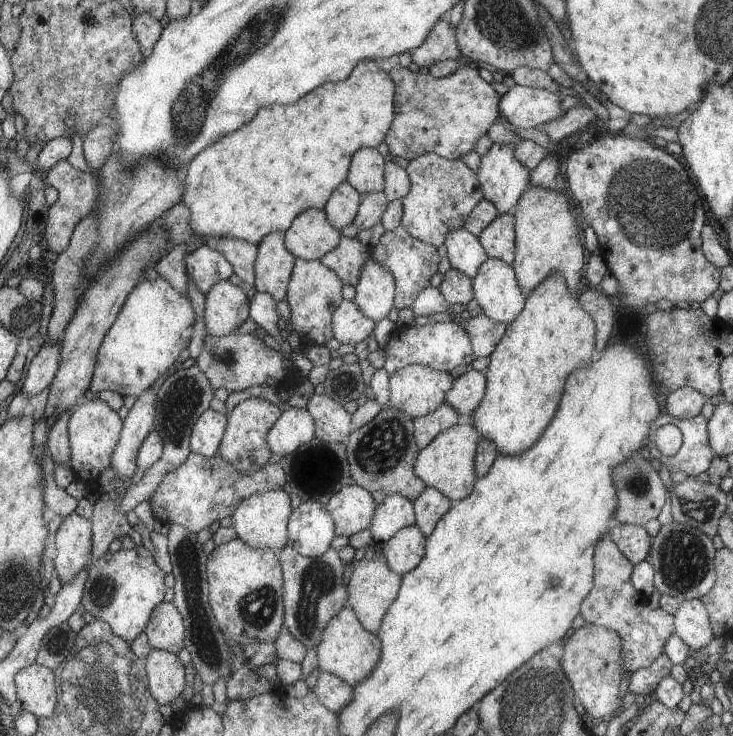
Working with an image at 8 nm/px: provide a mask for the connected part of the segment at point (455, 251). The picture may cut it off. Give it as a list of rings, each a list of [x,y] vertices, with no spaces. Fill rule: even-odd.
[[[467,229],[452,231],[447,236],[447,257],[451,268],[474,278],[487,262],[487,251],[475,234]]]

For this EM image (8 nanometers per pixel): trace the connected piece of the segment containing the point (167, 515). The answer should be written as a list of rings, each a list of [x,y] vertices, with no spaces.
[[[191,452],[180,468],[172,470],[162,479],[149,503],[155,518],[160,522],[178,523],[190,532],[199,533],[214,522],[232,516],[248,496],[268,490],[282,490],[284,484],[286,474],[278,466],[277,459],[258,468],[254,474],[244,474],[219,454],[208,458]]]

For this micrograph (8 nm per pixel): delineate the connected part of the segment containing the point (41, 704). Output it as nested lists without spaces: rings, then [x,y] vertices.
[[[38,663],[20,670],[15,676],[19,689],[16,709],[31,712],[38,719],[54,715],[59,700],[55,678],[55,671]]]

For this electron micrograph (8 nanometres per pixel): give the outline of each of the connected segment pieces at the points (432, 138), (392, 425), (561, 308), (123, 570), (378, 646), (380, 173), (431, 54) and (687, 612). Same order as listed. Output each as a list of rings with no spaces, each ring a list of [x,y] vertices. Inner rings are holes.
[[[398,64],[390,70],[396,86],[394,95],[394,120],[392,120],[391,132],[385,139],[389,153],[394,158],[414,160],[423,154],[437,154],[446,160],[462,160],[462,157],[472,151],[482,134],[491,130],[500,116],[500,96],[491,84],[480,77],[477,65],[466,64],[458,67],[458,70],[447,77],[435,77],[429,74],[421,74]]]
[[[384,405],[376,418],[351,432],[346,448],[352,480],[360,488],[370,492],[381,490],[386,496],[400,494],[414,502],[428,487],[414,471],[420,451],[414,435],[414,418],[396,408]]]
[[[560,272],[548,276],[527,296],[526,306],[519,318],[507,325],[502,342],[490,355],[487,371],[487,395],[472,415],[472,425],[482,438],[494,442],[499,454],[518,456],[538,442],[544,428],[558,410],[566,378],[572,370],[586,368],[594,354],[594,320],[582,304],[570,294],[566,278]]]
[[[142,545],[128,550],[121,548],[116,552],[106,552],[102,558],[96,560],[96,563],[91,564],[82,606],[89,619],[98,619],[111,625],[112,632],[116,636],[131,643],[145,632],[152,610],[164,600],[164,592],[166,592],[164,572],[156,566],[154,556]]]
[[[348,607],[343,608],[328,624],[323,632],[322,642],[316,647],[316,652],[318,668],[322,672],[332,673],[353,687],[362,680],[368,680],[368,676],[372,676],[376,664],[383,656],[383,646],[379,635],[368,632],[359,620],[358,614]]]
[[[360,148],[351,160],[348,184],[361,193],[383,192],[384,190],[384,156],[372,148]]]
[[[440,20],[435,24],[435,28],[428,35],[422,46],[410,51],[412,62],[422,66],[432,67],[436,63],[448,58],[456,58],[460,52],[463,52],[457,37],[457,29],[452,28],[448,22]]]
[[[701,599],[687,600],[673,614],[676,636],[692,651],[706,648],[712,642],[712,627],[707,606]]]

